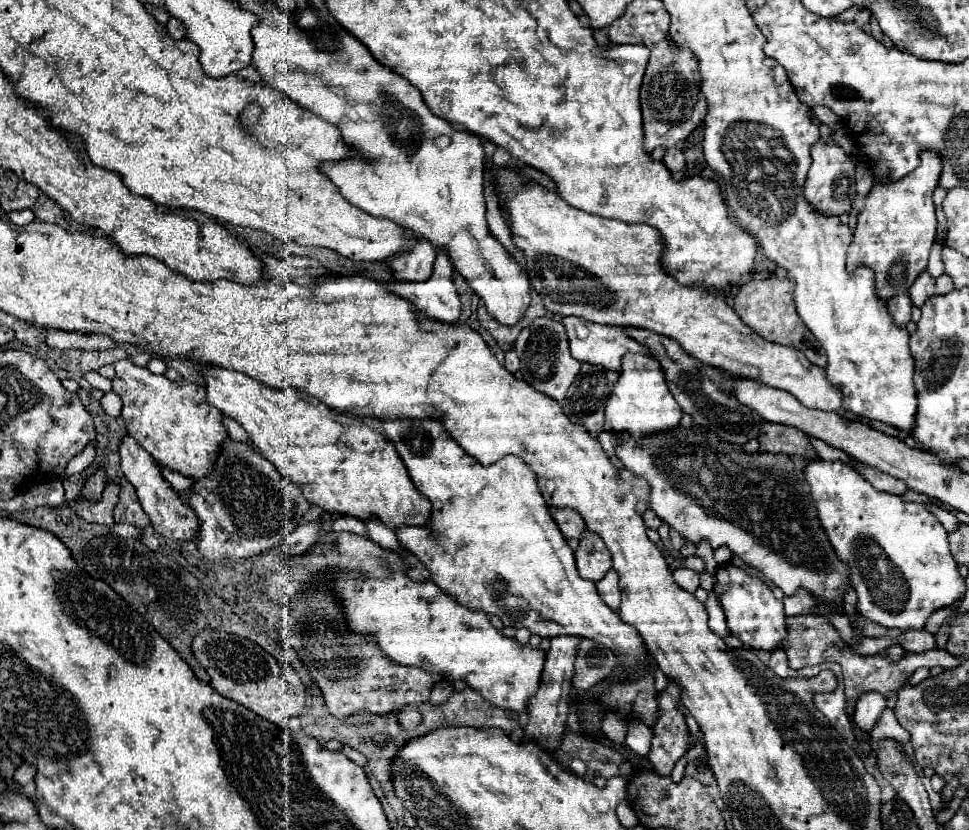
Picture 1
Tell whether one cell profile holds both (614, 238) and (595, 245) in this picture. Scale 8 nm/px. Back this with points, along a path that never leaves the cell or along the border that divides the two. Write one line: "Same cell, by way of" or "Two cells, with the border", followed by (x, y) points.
Same cell, by way of (605, 244)

